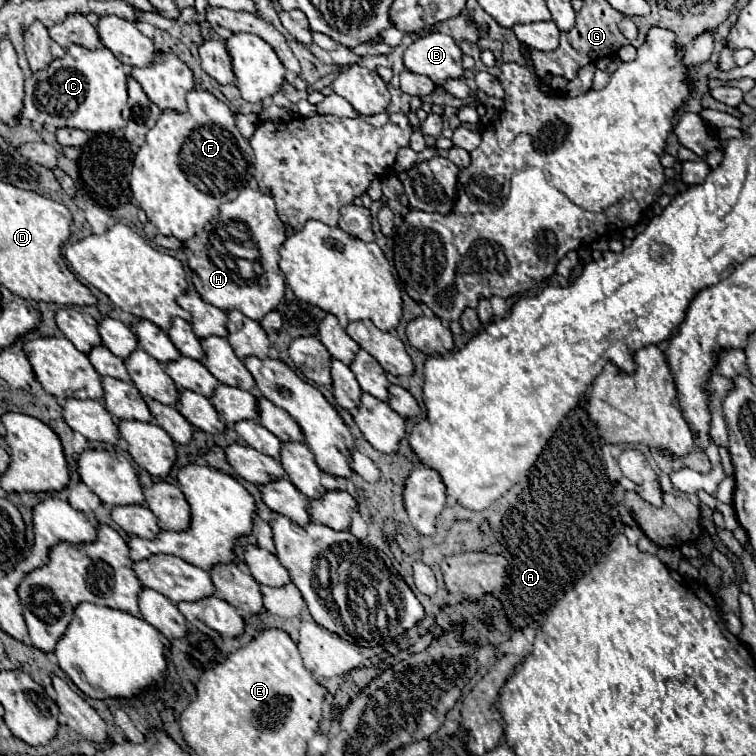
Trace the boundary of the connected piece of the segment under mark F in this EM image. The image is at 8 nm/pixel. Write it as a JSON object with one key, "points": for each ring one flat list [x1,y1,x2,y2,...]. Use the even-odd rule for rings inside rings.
{"points":[[192,89,186,95,188,111,162,111,156,125,148,131,146,143,138,149,134,157,134,167,130,175,130,189,140,209,148,215,150,223,156,225,158,233,174,235,180,241,194,237,204,225,218,215,218,207,224,201,232,201,238,191,248,183,250,169,250,149,246,141,242,143,236,135,234,113,212,93]]}

